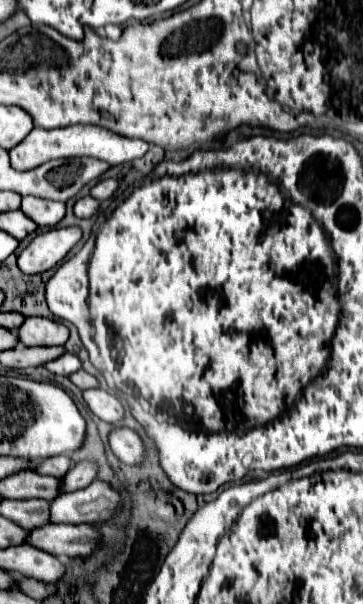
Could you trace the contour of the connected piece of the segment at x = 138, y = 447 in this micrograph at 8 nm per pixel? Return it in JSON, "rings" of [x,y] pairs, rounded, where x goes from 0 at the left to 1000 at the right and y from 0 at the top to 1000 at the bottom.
{"rings":[[[342,705],[309,709],[298,719],[298,735],[309,748],[342,765],[342,768],[386,768],[397,758],[397,738],[386,722]]]}

